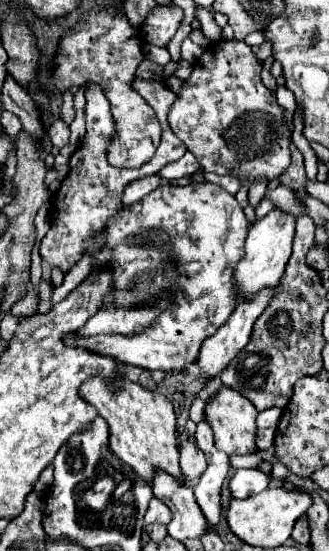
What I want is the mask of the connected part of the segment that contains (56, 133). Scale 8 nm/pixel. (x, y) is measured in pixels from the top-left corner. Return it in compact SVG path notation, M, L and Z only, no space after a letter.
M59 117L55 121L51 121L47 125L47 135L49 135L49 141L53 147L61 149L63 145L69 143L69 125L65 125Z

